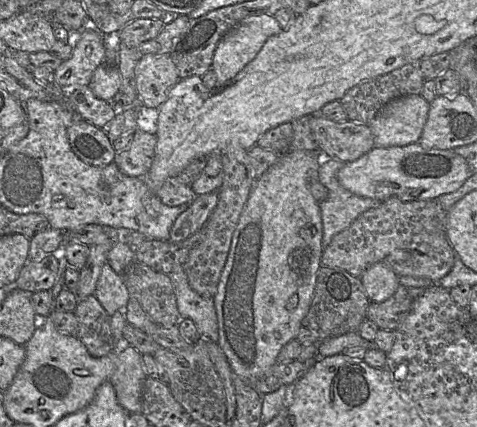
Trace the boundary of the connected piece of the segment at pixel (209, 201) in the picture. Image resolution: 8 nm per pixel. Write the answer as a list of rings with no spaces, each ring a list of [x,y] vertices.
[[[218,191],[198,195],[170,229],[169,241],[181,242],[203,228],[218,203]]]

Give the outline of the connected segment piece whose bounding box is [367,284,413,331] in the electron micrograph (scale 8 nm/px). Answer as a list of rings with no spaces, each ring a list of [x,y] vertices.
[[[401,285],[394,295],[381,303],[370,303],[367,319],[374,322],[380,330],[396,331],[408,316],[413,299],[408,288]]]

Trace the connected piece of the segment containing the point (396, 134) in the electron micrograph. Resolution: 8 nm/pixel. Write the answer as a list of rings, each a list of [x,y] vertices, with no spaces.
[[[420,94],[398,97],[385,104],[368,123],[375,146],[405,146],[418,142],[429,105]]]

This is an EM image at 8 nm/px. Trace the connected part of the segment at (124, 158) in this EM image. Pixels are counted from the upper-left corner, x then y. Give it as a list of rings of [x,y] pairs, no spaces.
[[[136,130],[133,136],[126,149],[115,153],[114,163],[125,175],[144,178],[152,166],[157,139],[141,130]]]

